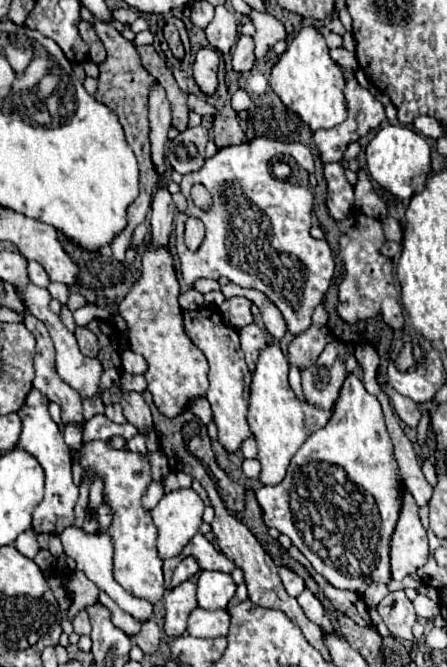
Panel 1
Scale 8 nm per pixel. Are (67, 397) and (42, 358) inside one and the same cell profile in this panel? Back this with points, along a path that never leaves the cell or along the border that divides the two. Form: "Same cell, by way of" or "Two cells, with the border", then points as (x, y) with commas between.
Same cell, by way of (55, 379)

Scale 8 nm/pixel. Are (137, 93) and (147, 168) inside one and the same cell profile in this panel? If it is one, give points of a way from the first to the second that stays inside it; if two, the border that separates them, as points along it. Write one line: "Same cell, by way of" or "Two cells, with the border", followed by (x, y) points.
Same cell, by way of (146, 153)

